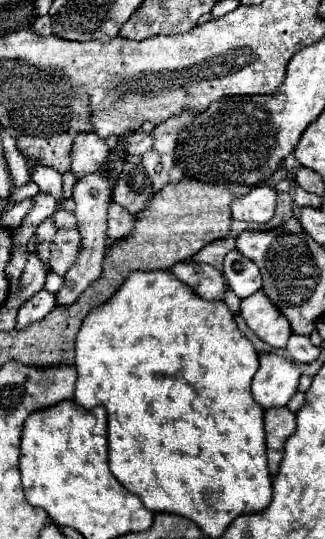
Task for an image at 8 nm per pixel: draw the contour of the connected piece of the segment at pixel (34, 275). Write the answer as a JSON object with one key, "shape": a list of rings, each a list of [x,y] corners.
{"shape":[[[36,250],[30,252],[26,268],[24,268],[24,276],[20,278],[20,288],[24,288],[24,300],[32,298],[36,292],[40,292],[44,288],[46,274],[48,274],[48,268],[40,260],[38,252]]]}

